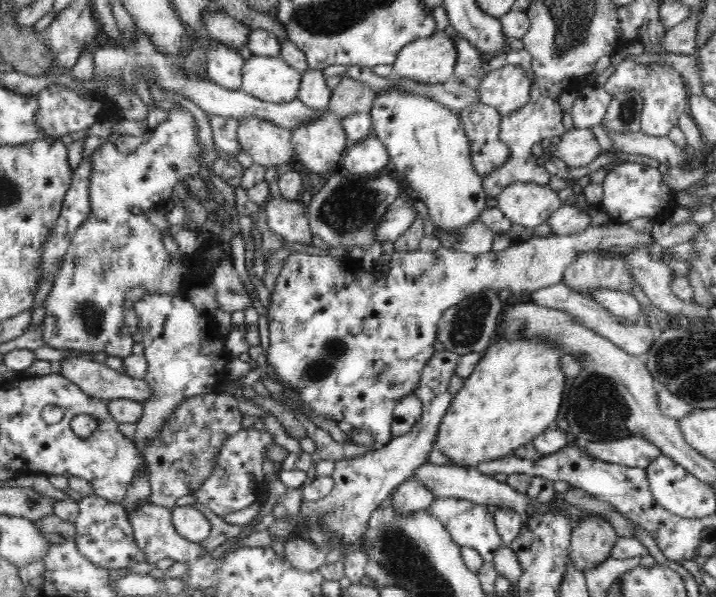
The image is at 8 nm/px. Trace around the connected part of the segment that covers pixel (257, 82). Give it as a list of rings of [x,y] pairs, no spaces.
[[[252,55],[242,70],[241,90],[263,102],[284,103],[297,99],[302,73],[279,57]]]

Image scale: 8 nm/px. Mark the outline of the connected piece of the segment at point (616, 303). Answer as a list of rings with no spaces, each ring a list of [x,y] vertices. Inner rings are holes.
[[[594,289],[591,296],[608,309],[614,317],[618,317],[618,321],[622,321],[622,323],[634,322],[636,317],[642,314],[640,303],[630,293],[610,289]]]

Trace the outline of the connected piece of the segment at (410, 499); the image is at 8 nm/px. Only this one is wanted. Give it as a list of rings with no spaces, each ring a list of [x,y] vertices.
[[[406,479],[393,494],[392,507],[402,515],[428,509],[433,503],[432,491],[418,479]]]

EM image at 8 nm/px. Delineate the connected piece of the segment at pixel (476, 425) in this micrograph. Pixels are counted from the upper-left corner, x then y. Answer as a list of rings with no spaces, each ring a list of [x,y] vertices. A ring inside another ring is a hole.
[[[496,337],[493,344],[483,353],[483,357],[468,378],[464,386],[454,395],[448,412],[442,418],[436,448],[441,450],[456,466],[477,468],[482,461],[499,459],[513,454],[514,450],[553,426],[562,406],[562,394],[566,386],[566,375],[560,367],[559,348],[543,342],[541,338],[532,340],[514,340],[509,342],[504,337]]]

